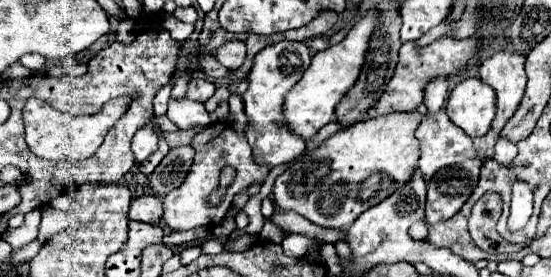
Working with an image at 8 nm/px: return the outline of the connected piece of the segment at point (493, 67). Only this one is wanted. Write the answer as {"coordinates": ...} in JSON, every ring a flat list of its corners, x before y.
{"coordinates":[[499,51,481,63,481,79,495,89,497,95,497,117,499,131,515,115,527,85,525,57,519,53]]}

